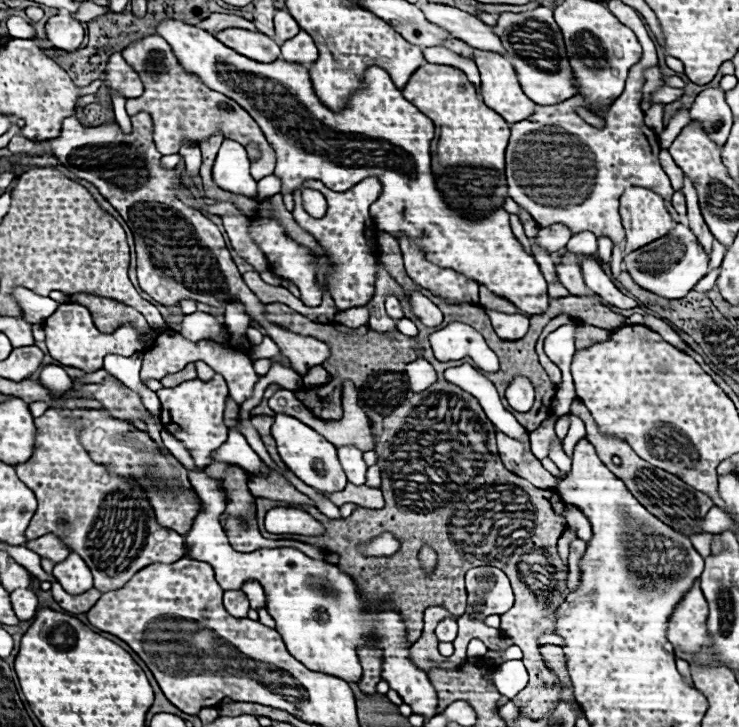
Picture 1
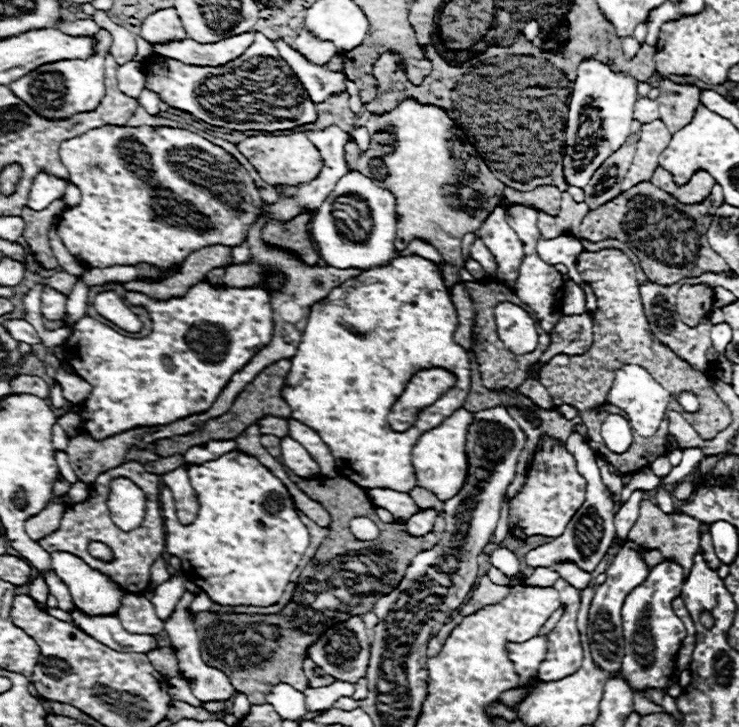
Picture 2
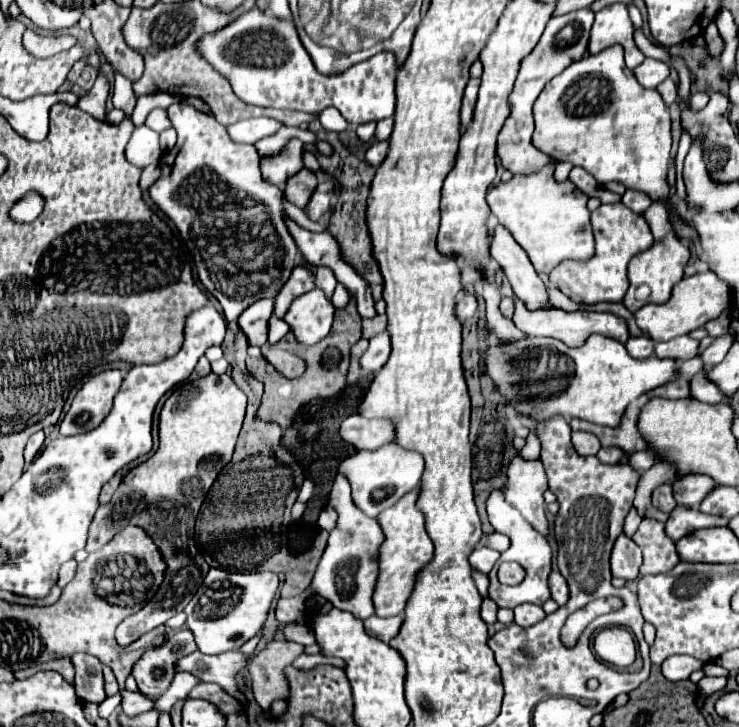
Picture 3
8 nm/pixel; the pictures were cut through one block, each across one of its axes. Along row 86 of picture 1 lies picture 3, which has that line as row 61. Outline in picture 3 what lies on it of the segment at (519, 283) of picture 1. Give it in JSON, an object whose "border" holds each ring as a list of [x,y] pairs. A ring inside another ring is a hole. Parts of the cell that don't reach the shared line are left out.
{"border":[[[260,8],[242,14],[224,30],[204,36],[198,42],[198,50],[218,72],[222,72],[222,76],[228,78],[236,96],[246,104],[302,110],[310,114],[332,106],[340,110],[352,126],[390,118],[396,110],[398,64],[392,52],[380,52],[350,66],[346,72],[324,76],[316,70],[312,58],[304,50],[292,18],[280,20],[268,16]]]}

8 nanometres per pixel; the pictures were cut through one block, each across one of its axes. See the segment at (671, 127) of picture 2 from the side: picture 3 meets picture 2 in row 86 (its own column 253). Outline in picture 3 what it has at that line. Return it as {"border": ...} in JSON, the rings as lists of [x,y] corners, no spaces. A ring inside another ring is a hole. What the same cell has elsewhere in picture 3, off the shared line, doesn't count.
{"border":[[[270,642],[264,646],[248,666],[252,696],[262,710],[268,710],[274,700],[288,700],[290,686],[284,668],[292,664],[304,652],[302,644],[296,642]]]}

